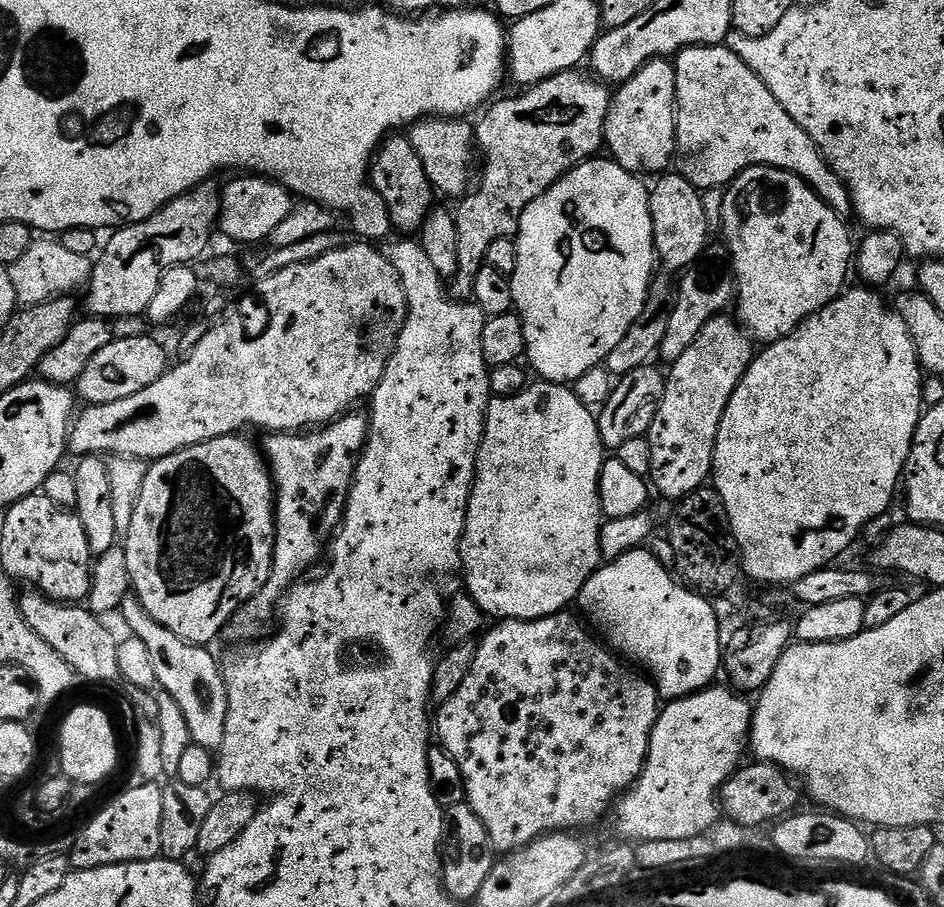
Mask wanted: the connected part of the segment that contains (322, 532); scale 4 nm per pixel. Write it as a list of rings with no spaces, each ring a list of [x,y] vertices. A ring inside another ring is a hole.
[[[353,410],[315,430],[277,432],[263,437],[262,455],[272,473],[276,501],[276,545],[272,555],[272,572],[259,592],[229,620],[226,636],[230,639],[263,641],[277,623],[278,605],[284,593],[309,571],[307,568],[319,556],[321,559],[325,555],[344,518],[352,479],[360,455],[368,445],[369,417],[359,416],[358,413]]]

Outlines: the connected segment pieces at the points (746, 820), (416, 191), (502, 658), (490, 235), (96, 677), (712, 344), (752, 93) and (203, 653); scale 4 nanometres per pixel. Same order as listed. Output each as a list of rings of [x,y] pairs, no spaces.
[[[745,763],[732,773],[731,778],[720,787],[718,799],[723,815],[731,823],[756,830],[759,829],[759,824],[771,825],[795,813],[796,803],[799,802],[800,796],[802,797],[802,788],[789,773],[776,764],[751,763]]]
[[[392,134],[380,145],[372,158],[370,169],[370,183],[376,193],[384,199],[388,213],[392,219],[393,229],[404,234],[415,233],[428,217],[434,207],[434,189],[432,183],[426,178],[426,170],[422,170],[422,162],[408,140],[407,135]]]
[[[563,611],[541,620],[502,620],[495,625],[497,628],[490,629],[488,633],[485,631],[484,641],[476,644],[476,657],[470,666],[470,674],[466,674],[462,686],[454,690],[452,697],[445,704],[439,705],[440,713],[437,716],[435,713],[434,716],[434,732],[435,735],[436,732],[440,735],[439,743],[450,754],[450,758],[458,762],[458,770],[462,770],[465,801],[474,810],[474,814],[482,818],[482,826],[486,826],[486,834],[490,834],[492,847],[500,854],[525,848],[530,842],[549,832],[571,833],[573,830],[580,830],[576,828],[588,828],[591,824],[598,823],[607,812],[609,815],[616,801],[644,771],[652,731],[656,719],[660,717],[662,697],[651,679],[645,678],[639,671],[631,672],[627,663],[617,659],[591,631],[588,633],[574,617],[568,615],[567,611]]]
[[[580,70],[554,74],[525,87],[521,96],[512,96],[509,100],[497,99],[483,113],[485,116],[481,118],[480,125],[475,125],[475,143],[479,151],[480,148],[484,151],[484,177],[480,180],[480,192],[473,196],[465,195],[459,201],[460,209],[454,212],[458,230],[458,270],[450,281],[450,292],[455,299],[464,302],[471,297],[474,278],[478,278],[478,270],[485,267],[490,245],[498,242],[498,238],[515,237],[526,206],[530,206],[534,198],[546,194],[550,186],[557,184],[572,169],[585,160],[593,159],[599,148],[605,147],[604,123],[610,103],[610,88],[599,79],[588,76],[583,76]]]
[[[28,590],[17,601],[28,628],[48,645],[54,647],[62,659],[81,679],[92,682],[110,682],[119,679],[117,646],[119,639],[91,609],[80,604],[65,604],[49,600],[43,593]]]
[[[728,314],[710,318],[706,326],[694,338],[690,350],[682,354],[682,358],[671,361],[664,382],[664,397],[658,406],[658,414],[654,414],[654,422],[648,427],[647,438],[650,442],[650,462],[652,474],[650,484],[671,502],[679,502],[694,490],[705,487],[712,475],[714,462],[714,446],[718,438],[718,426],[722,426],[722,414],[726,414],[726,406],[738,386],[738,382],[746,374],[754,359],[754,341],[747,331]]]
[[[709,46],[707,48],[683,48],[677,52],[674,57],[676,66],[676,154],[674,157],[674,168],[679,175],[686,178],[686,182],[690,182],[693,189],[704,190],[700,188],[720,188],[732,183],[733,180],[740,177],[747,168],[754,167],[771,167],[777,168],[780,171],[792,173],[807,182],[810,187],[819,194],[827,205],[841,216],[851,215],[853,213],[852,196],[849,194],[848,188],[844,184],[844,180],[826,163],[824,156],[820,152],[820,148],[814,142],[806,130],[802,130],[802,126],[794,121],[785,107],[775,98],[774,94],[770,93],[770,88],[766,86],[757,74],[745,60],[738,54],[734,54],[727,46]]]
[[[135,595],[125,596],[118,609],[124,615],[127,631],[133,636],[142,638],[154,661],[154,674],[157,685],[178,702],[178,710],[182,710],[182,718],[186,718],[186,726],[192,735],[192,742],[209,750],[218,750],[222,746],[222,738],[226,734],[226,714],[228,713],[228,688],[224,685],[224,673],[221,661],[216,661],[208,653],[203,644],[191,644],[178,634],[166,630],[140,605]]]

